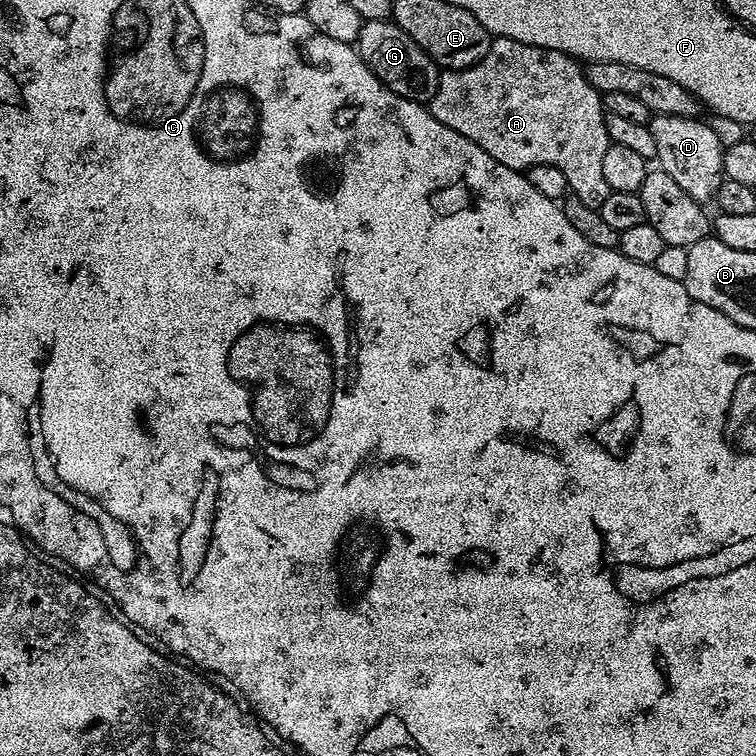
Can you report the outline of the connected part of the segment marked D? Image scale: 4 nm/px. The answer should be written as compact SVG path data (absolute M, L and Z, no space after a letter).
M653 115L647 126L650 134L654 134L656 160L663 172L670 174L670 178L690 194L690 198L708 202L713 199L724 176L725 145L720 144L719 134L702 121L700 118L691 120L681 116Z

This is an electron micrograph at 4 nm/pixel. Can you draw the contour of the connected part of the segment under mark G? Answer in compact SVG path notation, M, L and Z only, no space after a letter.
M366 20L356 39L355 49L369 70L394 94L427 105L438 90L441 69L424 51L391 20Z

